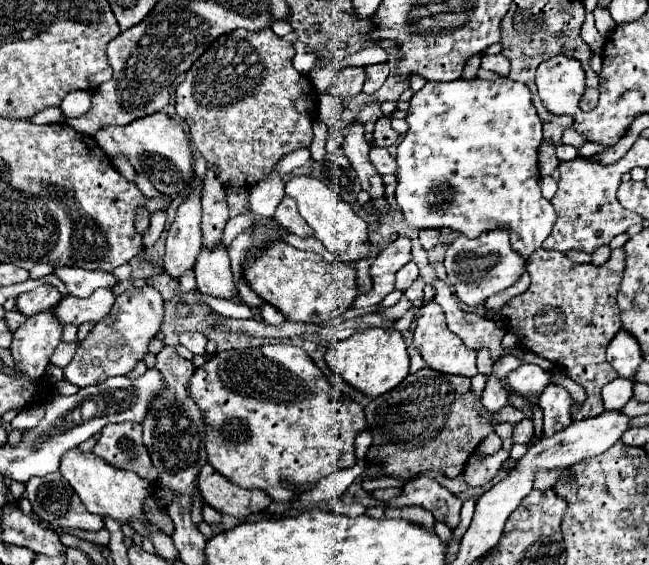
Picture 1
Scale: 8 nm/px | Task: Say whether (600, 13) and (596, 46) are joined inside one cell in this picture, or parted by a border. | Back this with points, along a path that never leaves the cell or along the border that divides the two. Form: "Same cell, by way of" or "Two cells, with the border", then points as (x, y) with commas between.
Two cells, with the border (593, 13), (597, 30), (599, 31), (599, 34), (601, 34), (601, 36), (604, 36), (606, 39)

